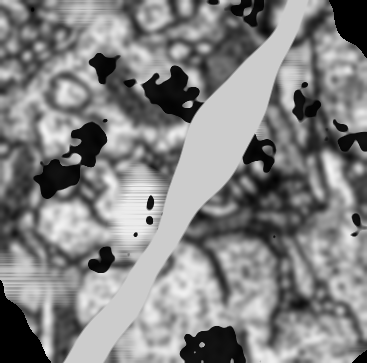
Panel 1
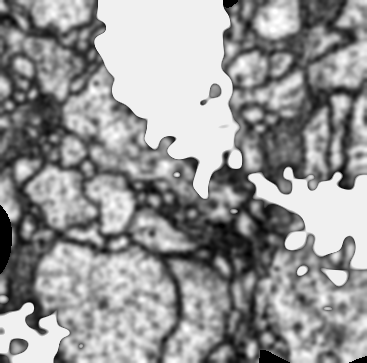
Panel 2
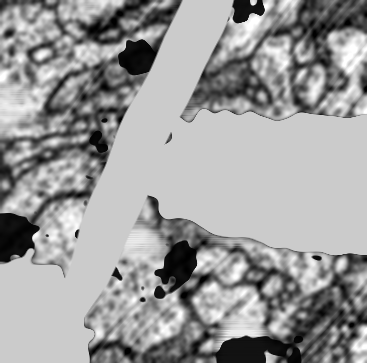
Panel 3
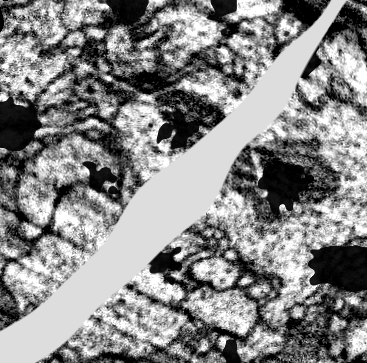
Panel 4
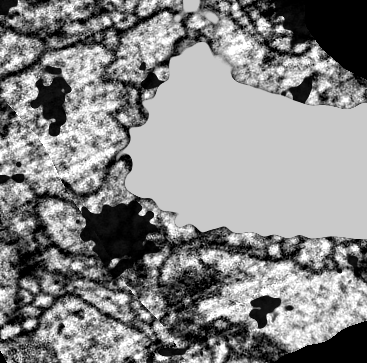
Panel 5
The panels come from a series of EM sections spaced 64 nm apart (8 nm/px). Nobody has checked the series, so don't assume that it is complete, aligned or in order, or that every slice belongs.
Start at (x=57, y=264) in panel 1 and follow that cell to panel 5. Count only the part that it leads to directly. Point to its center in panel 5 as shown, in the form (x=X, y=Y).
(x=126, y=21)

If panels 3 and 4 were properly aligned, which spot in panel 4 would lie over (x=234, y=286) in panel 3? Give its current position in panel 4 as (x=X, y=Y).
(x=227, y=287)

